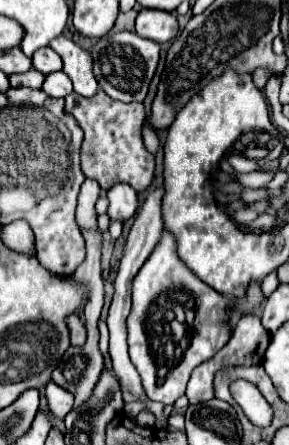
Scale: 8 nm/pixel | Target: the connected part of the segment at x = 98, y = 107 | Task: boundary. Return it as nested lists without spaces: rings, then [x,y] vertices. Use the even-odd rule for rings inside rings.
[[[98,90],[92,98],[84,98],[72,92],[66,96],[66,112],[72,114],[84,130],[80,160],[86,178],[94,178],[104,190],[118,182],[130,184],[136,192],[142,192],[150,186],[154,178],[154,156],[148,154],[142,144],[142,124],[146,120],[142,104],[116,102],[102,90]]]

